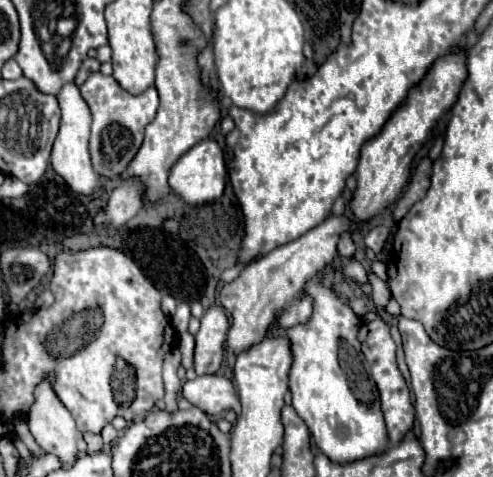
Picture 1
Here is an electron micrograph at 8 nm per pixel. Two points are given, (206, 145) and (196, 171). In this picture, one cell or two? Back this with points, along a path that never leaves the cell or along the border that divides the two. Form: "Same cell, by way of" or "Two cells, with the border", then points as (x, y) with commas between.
Same cell, by way of (193, 163)

